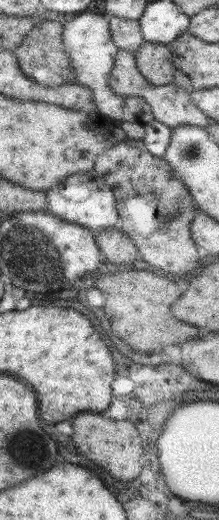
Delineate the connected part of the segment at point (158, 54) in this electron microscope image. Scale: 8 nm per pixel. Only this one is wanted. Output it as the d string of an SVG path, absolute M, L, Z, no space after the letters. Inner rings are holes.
M143 42L134 53L138 72L153 85L173 82L172 56L168 45Z

